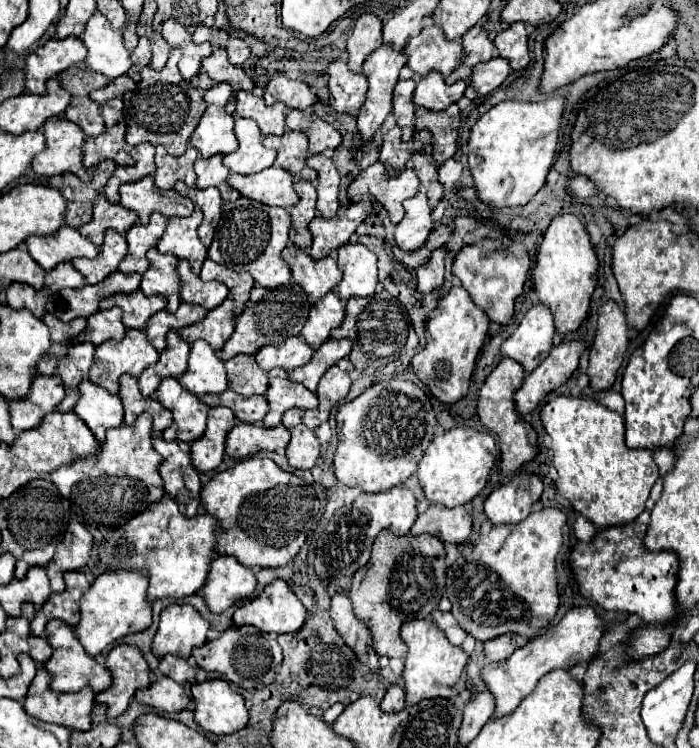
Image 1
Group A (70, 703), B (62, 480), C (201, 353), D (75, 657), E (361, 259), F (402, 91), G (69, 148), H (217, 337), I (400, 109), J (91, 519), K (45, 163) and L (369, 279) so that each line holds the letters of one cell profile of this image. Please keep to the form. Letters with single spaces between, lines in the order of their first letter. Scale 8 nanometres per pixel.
A
B J
C
D
E L
F I
G K
H

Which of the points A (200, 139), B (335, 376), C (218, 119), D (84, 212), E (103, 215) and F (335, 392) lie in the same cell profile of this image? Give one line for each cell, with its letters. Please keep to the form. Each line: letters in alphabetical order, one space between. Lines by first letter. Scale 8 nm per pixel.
A C
B F
D
E

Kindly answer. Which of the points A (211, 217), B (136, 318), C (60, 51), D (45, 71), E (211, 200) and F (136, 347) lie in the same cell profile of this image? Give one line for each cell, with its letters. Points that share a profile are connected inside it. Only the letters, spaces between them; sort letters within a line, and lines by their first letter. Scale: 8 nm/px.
A E
B
C D
F

